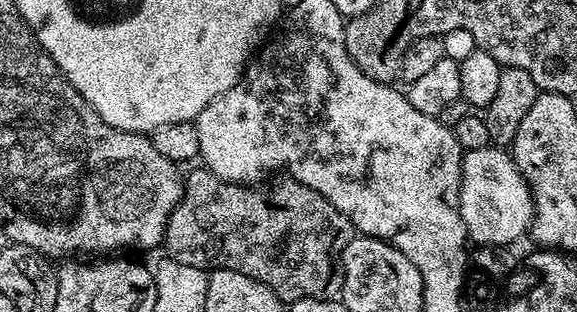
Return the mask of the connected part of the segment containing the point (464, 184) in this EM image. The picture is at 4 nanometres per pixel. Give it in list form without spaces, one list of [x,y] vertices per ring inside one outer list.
[[[492,144],[483,148],[467,150],[461,156],[461,183],[459,192],[455,196],[457,211],[465,225],[468,241],[482,246],[508,246],[514,245],[520,234],[524,235],[533,221],[533,197],[523,180],[523,176],[513,163],[513,155],[508,149],[498,148]]]

